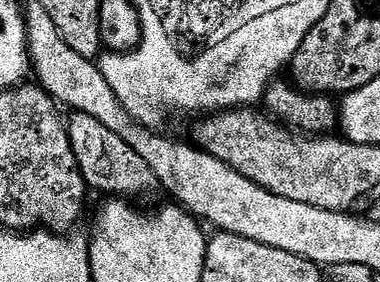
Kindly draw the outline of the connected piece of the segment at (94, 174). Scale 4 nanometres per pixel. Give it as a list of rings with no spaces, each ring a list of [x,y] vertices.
[[[76,112],[71,116],[67,124],[67,133],[73,146],[73,154],[77,158],[77,166],[85,178],[88,189],[99,192],[111,192],[107,194],[127,194],[123,192],[139,192],[153,182],[153,177],[145,158],[129,146],[129,142],[117,138],[113,130],[101,126],[97,118],[91,118],[89,114]]]

